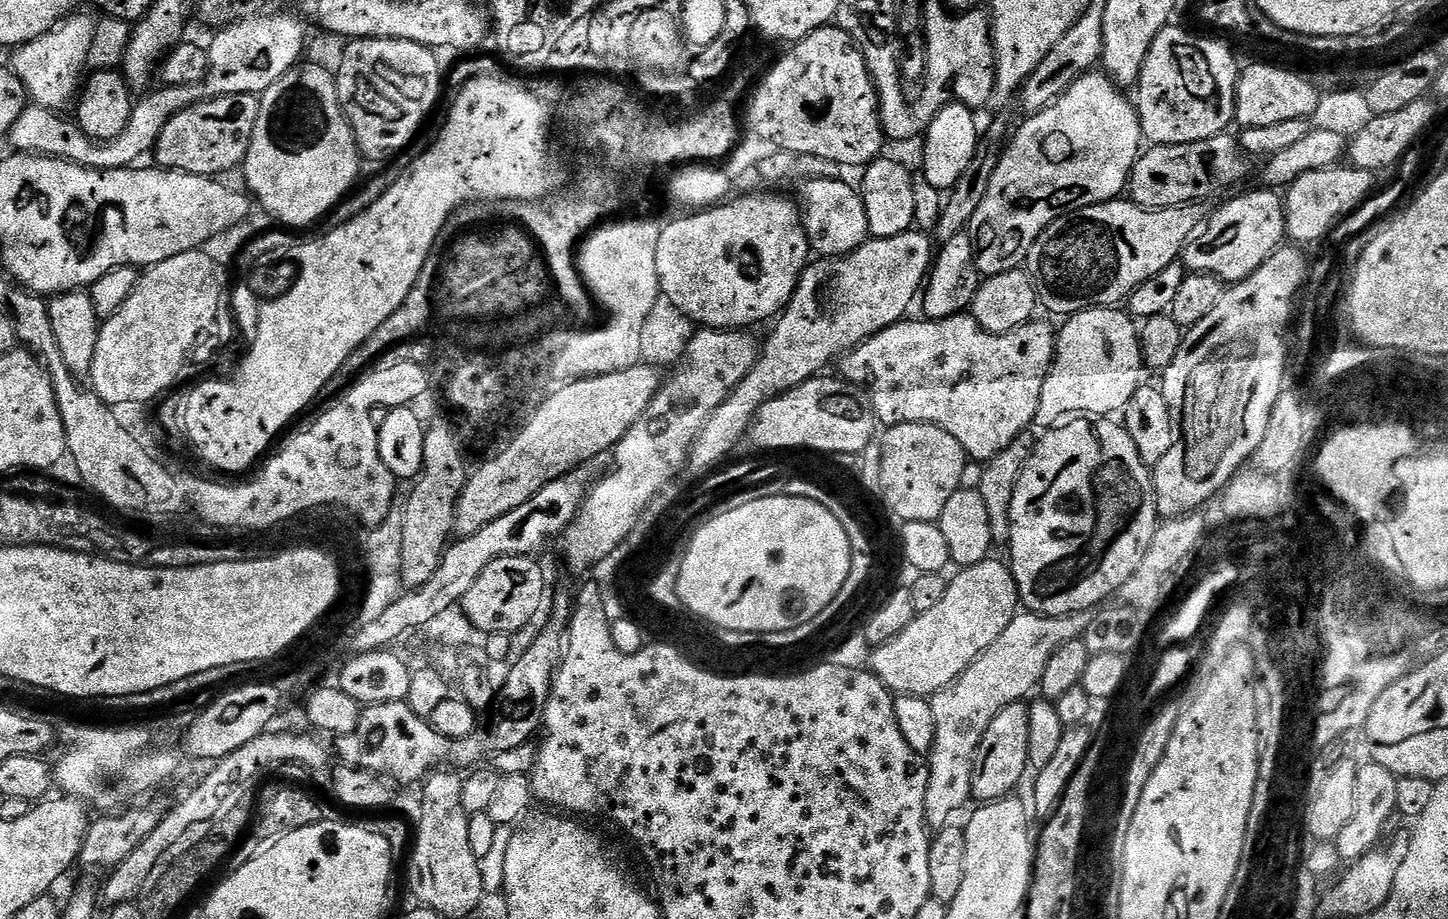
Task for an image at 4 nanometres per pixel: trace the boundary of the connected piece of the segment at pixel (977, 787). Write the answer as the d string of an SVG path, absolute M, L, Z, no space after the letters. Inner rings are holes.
M1021 702L1006 706L990 722L986 734L976 751L972 767L972 800L991 802L1002 800L1017 791L1024 771L1029 771L1028 751L1030 750L1029 705Z

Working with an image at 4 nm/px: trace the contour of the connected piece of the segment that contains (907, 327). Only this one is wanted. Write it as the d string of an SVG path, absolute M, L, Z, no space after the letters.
M970 314L951 316L945 320L905 318L886 330L862 341L857 348L845 352L839 361L839 375L857 388L866 390L872 411L881 425L893 428L899 424L933 424L950 434L962 446L964 455L973 461L992 460L1014 438L1036 424L1042 386L1056 359L1056 337L1048 324L1029 322L1006 334L990 334L978 326Z

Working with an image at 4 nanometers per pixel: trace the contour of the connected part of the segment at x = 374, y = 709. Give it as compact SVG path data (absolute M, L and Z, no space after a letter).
M564 596L558 597L556 600L556 621L553 622L552 628L554 631L560 632L560 636L556 632L548 632L545 636L538 637L520 657L517 655L511 661L510 667L512 666L512 669L509 670L508 677L504 680L504 689L502 686L498 692L500 717L485 732L477 730L471 736L461 740L442 738L433 730L431 723L425 717L414 714L414 710L410 710L407 702L399 704L370 704L361 711L360 721L356 729L335 741L336 748L340 751L339 759L350 768L361 768L380 777L387 778L392 782L395 782L394 780L401 780L404 784L412 784L415 780L417 782L423 781L437 765L455 766L460 770L468 770L484 762L479 762L479 760L486 758L488 760L499 752L518 750L525 747L529 743L527 740L535 732L537 735L541 731L544 722L544 707L550 698L550 690L552 689L552 678L555 676L557 667L562 659L561 633L567 629L572 613L573 609L570 607L570 604L568 608L567 598Z

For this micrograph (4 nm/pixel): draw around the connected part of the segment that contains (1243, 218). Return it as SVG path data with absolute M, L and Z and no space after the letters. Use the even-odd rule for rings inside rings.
M1263 191L1236 196L1213 214L1212 221L1210 216L1184 245L1182 263L1189 273L1216 276L1231 286L1254 274L1285 243L1284 201L1275 191Z

